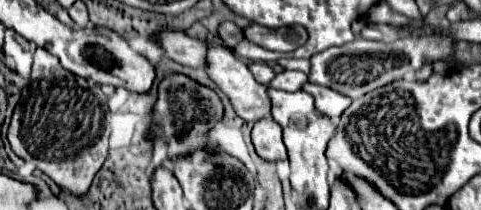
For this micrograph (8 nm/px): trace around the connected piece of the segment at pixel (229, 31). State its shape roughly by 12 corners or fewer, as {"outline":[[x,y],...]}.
{"outline":[[230,21],[220,25],[218,35],[228,47],[244,39],[242,29]]}

